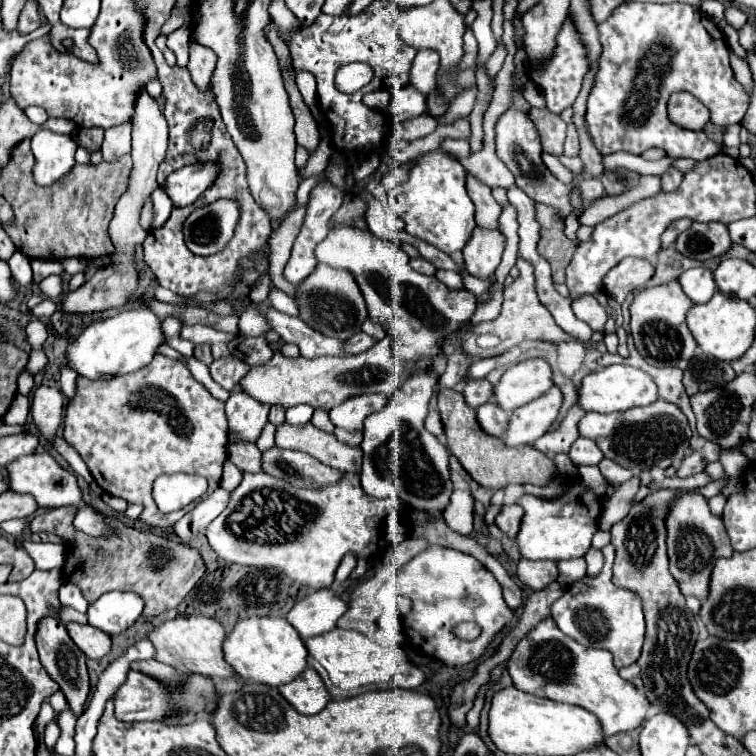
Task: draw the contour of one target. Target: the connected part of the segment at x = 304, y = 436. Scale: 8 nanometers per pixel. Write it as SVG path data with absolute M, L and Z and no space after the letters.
M282 423L276 429L276 445L282 449L296 449L316 457L320 463L334 467L342 473L360 471L364 451L362 447L352 447L336 439L336 435L320 431L312 423L302 427Z

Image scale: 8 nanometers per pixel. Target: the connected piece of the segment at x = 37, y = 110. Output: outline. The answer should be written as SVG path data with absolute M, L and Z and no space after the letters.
M26 107L24 113L26 113L26 117L28 117L32 123L36 123L36 125L44 125L44 123L48 121L48 115L46 115L46 111L44 111L42 107Z

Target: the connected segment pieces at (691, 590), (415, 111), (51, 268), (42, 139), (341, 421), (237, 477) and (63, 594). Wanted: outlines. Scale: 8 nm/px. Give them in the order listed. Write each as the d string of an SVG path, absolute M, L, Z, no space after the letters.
M676 493L666 517L666 545L670 557L670 573L678 581L680 591L698 599L704 599L708 595L708 579L714 561L718 557L730 557L734 553L722 517L716 517L710 511L706 497L700 493Z
M412 85L408 87L402 87L402 89L396 89L392 93L392 101L390 101L390 115L402 123L406 119L412 119L412 117L418 117L422 113L428 111L428 105L426 105L426 97L414 89Z
M32 259L32 271L34 271L34 281L38 283L40 279L48 275L62 275L64 267L60 261L44 261L44 259Z
M48 129L38 131L32 137L32 153L34 153L34 181L42 187L56 183L64 177L74 165L74 153L78 143L70 135L60 135Z
M356 395L354 399L346 399L346 403L340 403L338 407L330 409L330 419L336 427L344 427L350 431L362 429L364 419L380 411L386 405L384 395Z
M228 459L226 463L222 465L222 479L220 479L220 487L228 489L228 491L234 491L238 487L238 483L242 481L242 473L236 469L236 465L232 465Z
M64 582L59 589L59 599L63 606L70 606L77 611L86 614L89 608L89 603L79 592L80 588L74 583Z

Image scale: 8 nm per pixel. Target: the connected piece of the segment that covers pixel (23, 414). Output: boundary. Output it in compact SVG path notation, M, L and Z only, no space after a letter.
M16 393L8 413L4 415L4 423L8 423L8 425L24 425L26 417L28 417L28 411L30 411L28 397L24 397L22 393Z

